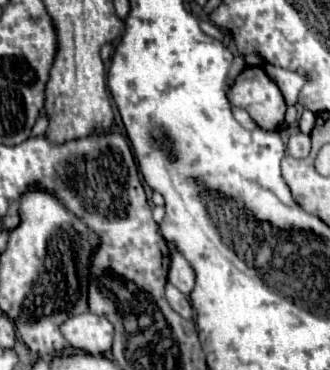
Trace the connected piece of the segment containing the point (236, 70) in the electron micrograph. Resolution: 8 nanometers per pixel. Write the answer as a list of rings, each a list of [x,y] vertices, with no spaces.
[[[238,54],[238,56],[234,56],[234,60],[232,60],[232,68],[230,68],[230,72],[228,72],[228,86],[232,86],[234,78],[236,78],[244,68],[246,68],[244,58],[242,58],[240,54]]]

